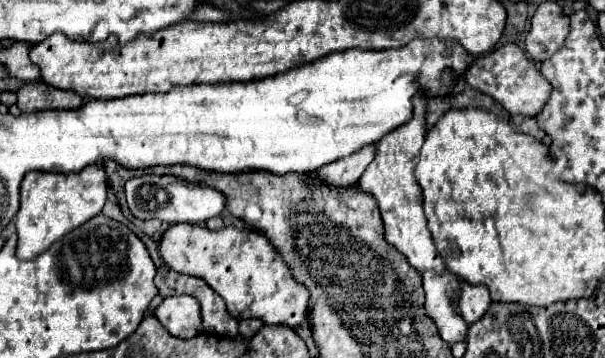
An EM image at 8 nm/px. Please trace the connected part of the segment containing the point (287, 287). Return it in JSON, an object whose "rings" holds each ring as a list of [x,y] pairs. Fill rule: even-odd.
{"rings":[[[177,223],[171,225],[159,243],[161,257],[165,265],[173,271],[195,275],[207,281],[211,289],[215,289],[227,303],[227,311],[235,319],[261,319],[263,325],[285,325],[297,329],[303,323],[303,315],[309,315],[309,291],[301,287],[291,275],[291,269],[283,263],[279,251],[271,247],[271,241],[261,231],[253,229],[239,229],[235,225],[225,225],[221,229],[209,231],[205,225],[191,225],[191,223]]]}

